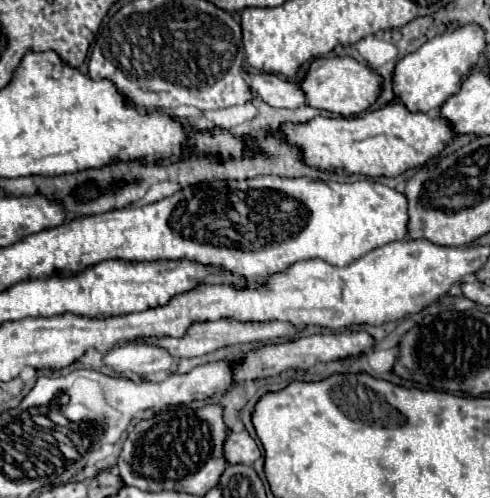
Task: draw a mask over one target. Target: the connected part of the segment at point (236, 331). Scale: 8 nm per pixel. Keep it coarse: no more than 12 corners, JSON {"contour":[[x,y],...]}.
{"contour":[[194,322],[180,338],[138,338],[176,358],[292,338],[290,322]]}

